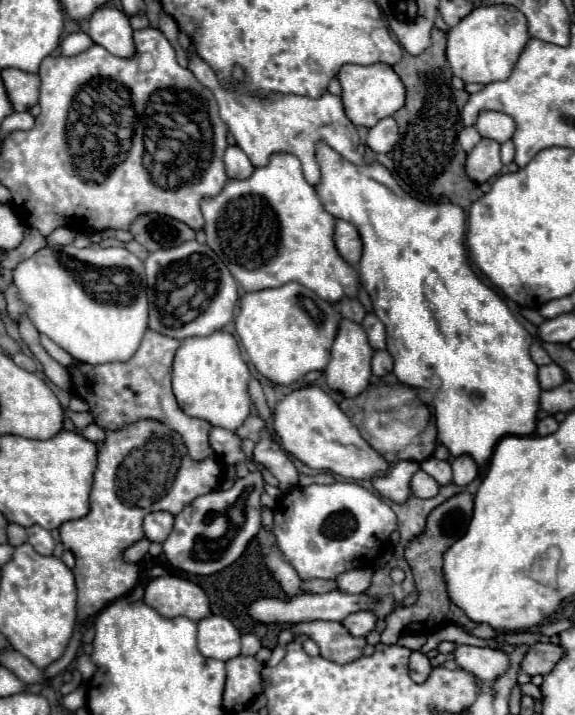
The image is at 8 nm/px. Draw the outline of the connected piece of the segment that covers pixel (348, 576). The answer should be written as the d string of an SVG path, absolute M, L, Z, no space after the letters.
M353 569L353 571L347 571L345 575L339 575L335 581L339 585L339 591L365 593L367 587L371 585L371 577L373 577L371 569Z

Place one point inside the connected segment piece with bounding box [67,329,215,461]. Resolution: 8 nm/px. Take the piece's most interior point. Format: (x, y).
(118, 394)

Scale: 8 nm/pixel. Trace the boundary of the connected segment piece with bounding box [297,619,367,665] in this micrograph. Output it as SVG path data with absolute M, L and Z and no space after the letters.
M303 621L297 625L297 633L311 637L319 645L321 657L339 665L363 657L363 649L367 645L365 637L353 637L347 627L337 621Z

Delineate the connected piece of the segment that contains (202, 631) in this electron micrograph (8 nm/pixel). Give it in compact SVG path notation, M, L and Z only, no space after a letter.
M211 615L201 619L197 623L197 629L199 629L199 635L197 635L199 651L205 657L227 661L239 655L241 633L229 619L221 615Z

